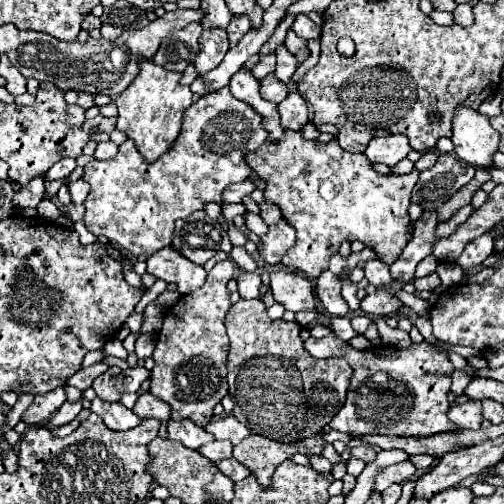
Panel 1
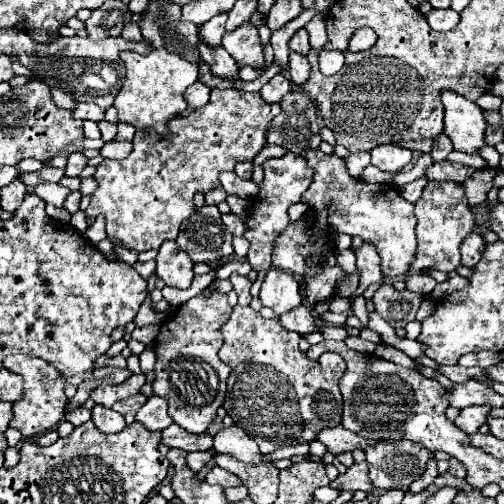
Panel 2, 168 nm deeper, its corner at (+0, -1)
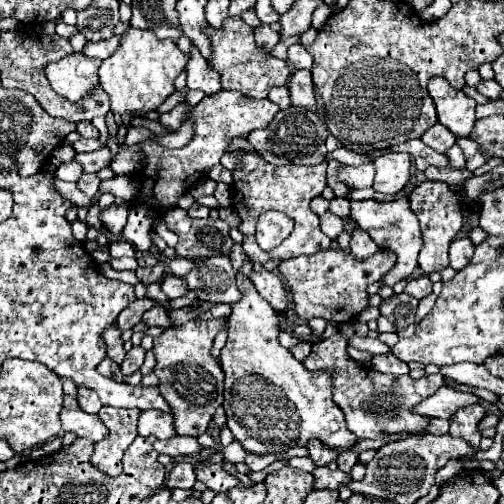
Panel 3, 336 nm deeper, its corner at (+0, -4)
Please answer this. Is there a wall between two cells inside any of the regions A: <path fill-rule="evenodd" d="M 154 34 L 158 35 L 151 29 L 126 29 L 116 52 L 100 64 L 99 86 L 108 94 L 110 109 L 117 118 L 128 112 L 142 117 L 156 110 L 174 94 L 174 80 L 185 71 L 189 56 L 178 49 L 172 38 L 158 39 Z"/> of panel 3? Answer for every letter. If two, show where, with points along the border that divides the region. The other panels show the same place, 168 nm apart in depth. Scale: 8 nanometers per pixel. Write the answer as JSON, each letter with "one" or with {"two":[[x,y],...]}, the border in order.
{"A":"one"}

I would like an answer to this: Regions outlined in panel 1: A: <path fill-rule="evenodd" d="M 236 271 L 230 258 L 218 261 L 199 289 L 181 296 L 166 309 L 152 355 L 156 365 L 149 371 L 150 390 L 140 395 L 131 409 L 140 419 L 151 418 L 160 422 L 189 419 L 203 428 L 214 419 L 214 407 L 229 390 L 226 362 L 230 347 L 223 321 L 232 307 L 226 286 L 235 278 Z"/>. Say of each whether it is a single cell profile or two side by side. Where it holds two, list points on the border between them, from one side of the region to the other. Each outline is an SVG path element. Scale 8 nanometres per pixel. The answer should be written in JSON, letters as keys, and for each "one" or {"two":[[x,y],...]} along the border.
{"A":{"two":[[148,392],[161,398],[169,406],[170,419]]}}

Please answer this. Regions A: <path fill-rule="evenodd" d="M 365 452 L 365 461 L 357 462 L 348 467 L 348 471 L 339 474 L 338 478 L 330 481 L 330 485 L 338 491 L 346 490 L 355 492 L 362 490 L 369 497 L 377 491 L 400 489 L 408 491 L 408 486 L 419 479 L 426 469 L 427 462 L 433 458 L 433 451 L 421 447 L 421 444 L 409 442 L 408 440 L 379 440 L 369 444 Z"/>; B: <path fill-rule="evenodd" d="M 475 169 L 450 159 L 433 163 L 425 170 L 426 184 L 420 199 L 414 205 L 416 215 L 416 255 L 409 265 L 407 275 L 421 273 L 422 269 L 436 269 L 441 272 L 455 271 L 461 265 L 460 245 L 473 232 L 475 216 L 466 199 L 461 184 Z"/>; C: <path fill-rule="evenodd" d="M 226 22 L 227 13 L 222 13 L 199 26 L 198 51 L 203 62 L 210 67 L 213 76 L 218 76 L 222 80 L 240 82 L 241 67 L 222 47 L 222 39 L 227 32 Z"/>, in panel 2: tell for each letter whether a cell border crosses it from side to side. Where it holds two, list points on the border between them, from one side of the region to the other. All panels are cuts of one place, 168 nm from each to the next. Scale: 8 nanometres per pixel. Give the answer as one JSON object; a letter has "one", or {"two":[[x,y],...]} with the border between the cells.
{"A":{"two":[[366,460],[368,477],[376,491]]},"B":{"two":[[429,181],[452,181],[460,185]]},"C":{"two":[[199,41],[212,50],[221,47]]}}

